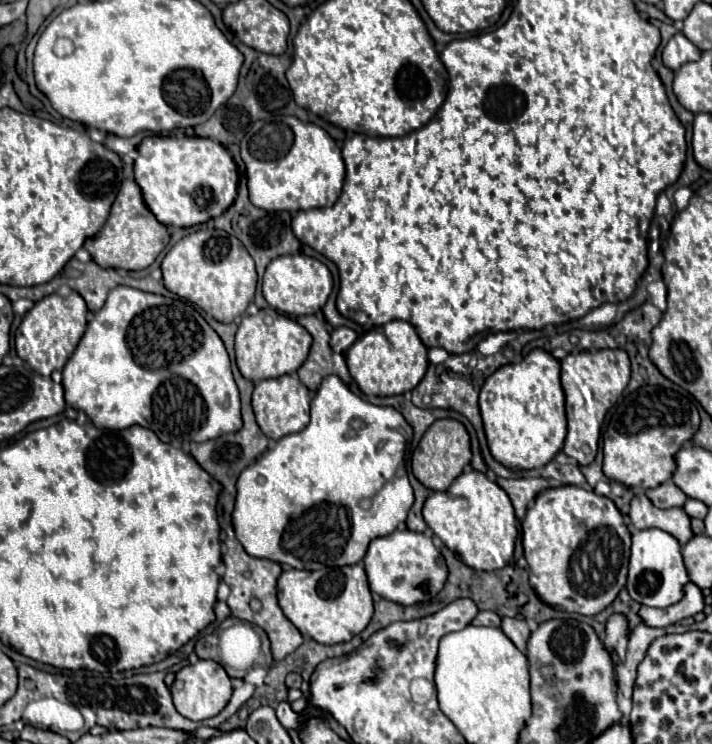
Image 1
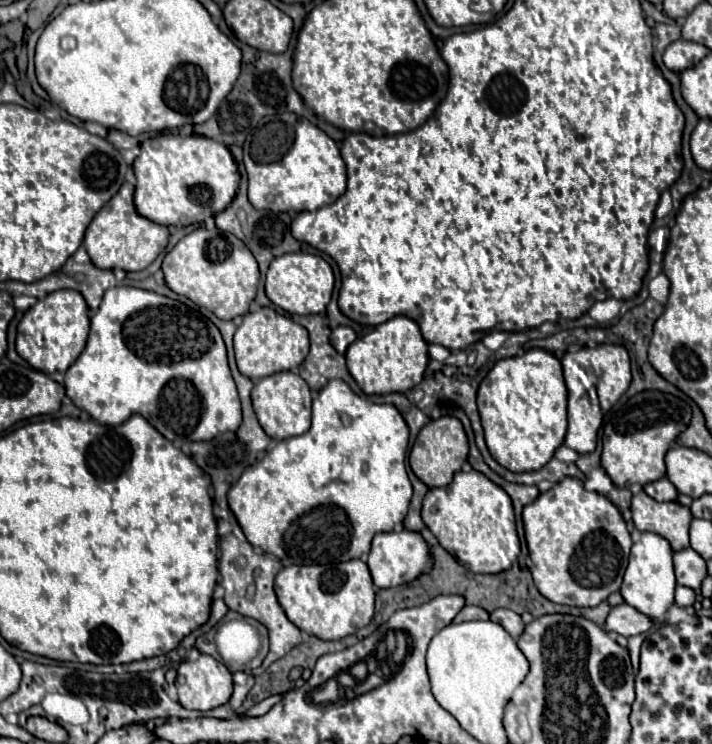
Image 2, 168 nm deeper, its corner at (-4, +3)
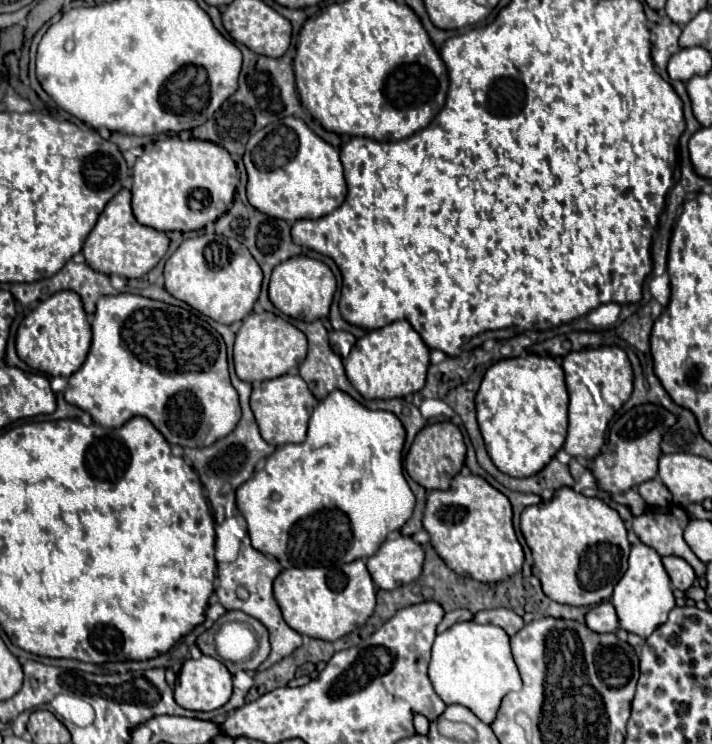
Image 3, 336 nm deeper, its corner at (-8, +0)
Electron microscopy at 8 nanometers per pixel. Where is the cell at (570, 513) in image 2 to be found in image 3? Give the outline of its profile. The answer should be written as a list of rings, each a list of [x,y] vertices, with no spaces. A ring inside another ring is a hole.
[[[559,488],[555,490],[549,502],[525,508],[525,512],[521,514],[521,532],[525,536],[527,546],[531,548],[533,562],[537,568],[537,578],[541,580],[543,592],[559,604],[593,606],[603,600],[609,600],[617,580],[621,580],[621,576],[625,574],[627,558],[631,550],[625,524],[617,514],[617,510],[613,510],[609,504],[605,504],[599,498],[587,498],[571,488]]]

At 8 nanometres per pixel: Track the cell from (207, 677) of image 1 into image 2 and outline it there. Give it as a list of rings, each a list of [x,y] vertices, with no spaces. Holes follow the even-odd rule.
[[[201,655],[197,661],[183,661],[179,665],[175,687],[179,691],[179,703],[185,709],[209,711],[229,701],[233,679],[223,663],[211,655]]]

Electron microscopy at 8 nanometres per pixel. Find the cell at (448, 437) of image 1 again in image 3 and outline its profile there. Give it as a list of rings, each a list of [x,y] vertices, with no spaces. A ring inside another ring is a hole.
[[[437,422],[425,426],[415,436],[405,456],[405,470],[425,490],[447,490],[451,478],[463,468],[463,462],[465,462],[465,442],[461,430],[453,422]]]

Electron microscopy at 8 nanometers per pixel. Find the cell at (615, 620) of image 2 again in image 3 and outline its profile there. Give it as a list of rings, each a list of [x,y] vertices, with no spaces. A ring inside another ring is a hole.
[[[601,602],[599,606],[591,608],[585,614],[585,624],[593,630],[593,632],[615,632],[619,628],[617,624],[617,614],[611,602]]]

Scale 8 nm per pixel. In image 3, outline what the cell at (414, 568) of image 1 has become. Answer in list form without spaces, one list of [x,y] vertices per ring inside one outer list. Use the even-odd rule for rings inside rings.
[[[409,536],[387,538],[385,544],[367,558],[373,582],[383,590],[393,590],[413,582],[423,568],[423,548]]]

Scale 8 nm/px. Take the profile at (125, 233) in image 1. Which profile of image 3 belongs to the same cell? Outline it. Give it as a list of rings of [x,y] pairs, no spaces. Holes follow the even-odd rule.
[[[123,188],[121,192],[117,192],[117,196],[113,196],[113,200],[109,200],[105,210],[99,214],[99,220],[89,232],[81,252],[87,264],[97,272],[117,274],[123,278],[141,278],[161,262],[167,248],[169,238],[165,232],[153,230],[135,220],[131,212],[131,192]]]

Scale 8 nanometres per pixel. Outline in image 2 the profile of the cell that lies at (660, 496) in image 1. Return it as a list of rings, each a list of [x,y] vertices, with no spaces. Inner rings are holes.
[[[663,477],[659,481],[653,481],[653,483],[647,483],[643,489],[655,501],[675,501],[677,495],[679,495],[677,489],[675,489],[675,485],[667,477]]]

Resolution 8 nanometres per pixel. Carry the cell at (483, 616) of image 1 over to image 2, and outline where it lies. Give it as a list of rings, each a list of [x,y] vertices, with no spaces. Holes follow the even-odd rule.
[[[465,605],[459,615],[455,617],[457,623],[461,621],[473,621],[473,619],[481,619],[481,621],[487,621],[489,619],[489,611],[483,609],[483,607],[471,607],[471,605]]]

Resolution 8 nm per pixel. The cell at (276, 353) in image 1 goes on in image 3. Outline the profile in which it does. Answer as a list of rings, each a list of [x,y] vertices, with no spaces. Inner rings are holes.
[[[273,312],[249,314],[237,332],[233,348],[235,374],[245,382],[263,382],[283,376],[291,368],[297,368],[305,360],[305,356],[307,356],[305,334]]]

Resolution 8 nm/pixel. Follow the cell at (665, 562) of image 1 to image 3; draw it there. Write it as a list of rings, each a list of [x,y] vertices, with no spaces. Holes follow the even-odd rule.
[[[637,544],[631,548],[629,568],[617,582],[611,604],[615,606],[619,628],[625,632],[633,632],[641,638],[651,636],[651,632],[667,620],[669,610],[675,606],[675,598],[673,598],[671,582],[663,568],[661,556],[653,548],[649,548],[645,544]]]

